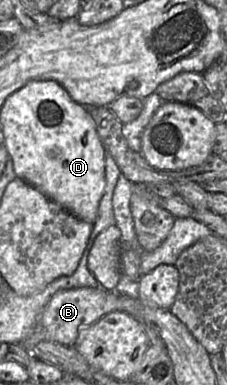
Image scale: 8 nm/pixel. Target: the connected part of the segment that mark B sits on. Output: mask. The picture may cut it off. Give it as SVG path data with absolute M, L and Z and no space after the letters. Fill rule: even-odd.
M79 287L57 291L45 306L39 317L39 324L45 328L48 341L74 346L79 333L94 324L104 315L113 312L125 312L141 322L143 306L139 298L133 299L119 294L115 290L101 287Z

